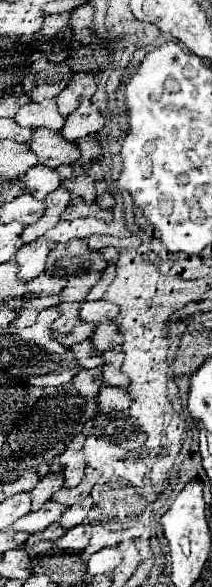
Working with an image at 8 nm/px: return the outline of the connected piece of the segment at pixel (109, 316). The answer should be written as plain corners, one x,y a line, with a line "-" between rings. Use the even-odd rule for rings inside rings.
96,300
96,302
82,302
80,310
78,310
78,318
82,322
90,322
90,324
102,324
102,322
110,322
114,320
118,314
118,308
106,300

